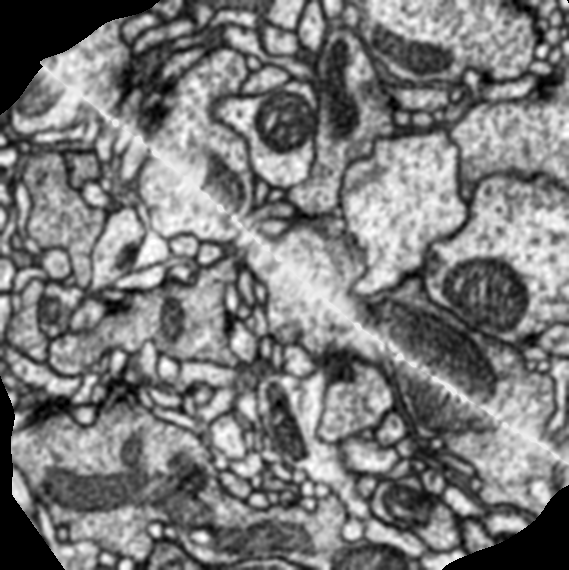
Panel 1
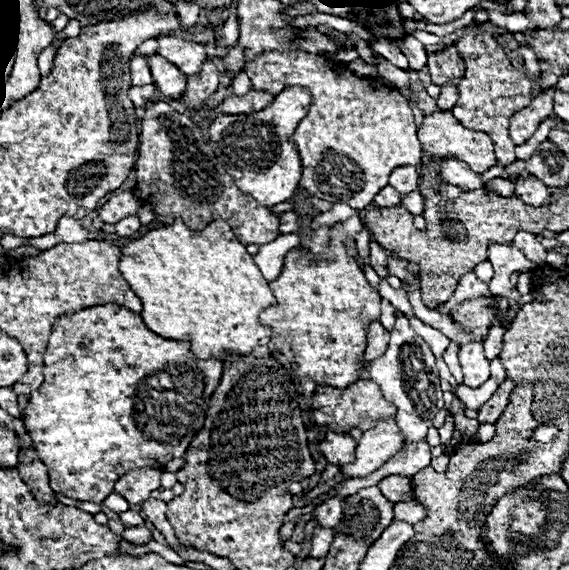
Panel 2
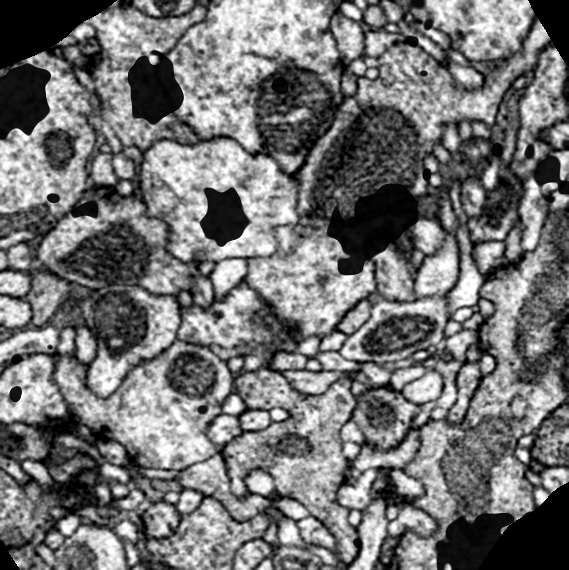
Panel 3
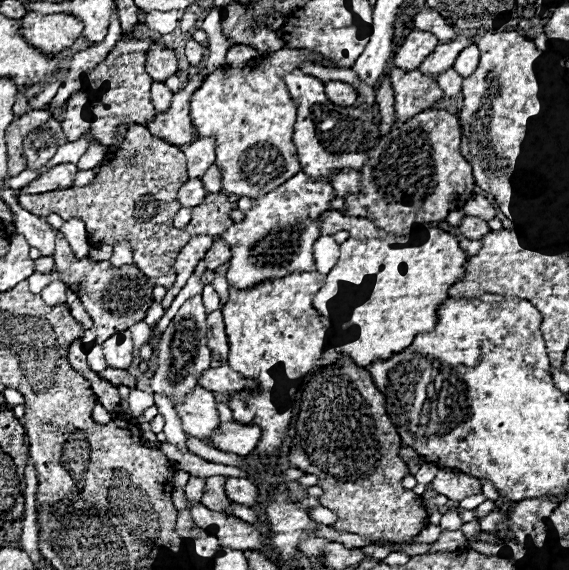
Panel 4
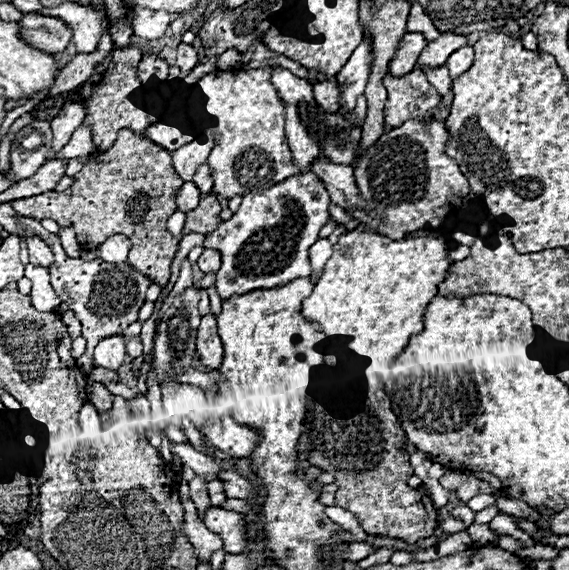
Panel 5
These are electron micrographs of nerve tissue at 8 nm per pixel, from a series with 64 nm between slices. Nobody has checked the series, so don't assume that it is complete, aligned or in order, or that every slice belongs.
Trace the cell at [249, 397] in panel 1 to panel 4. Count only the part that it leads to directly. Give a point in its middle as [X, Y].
[156, 312]

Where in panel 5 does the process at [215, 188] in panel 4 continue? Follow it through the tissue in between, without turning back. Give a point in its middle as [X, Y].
[204, 181]

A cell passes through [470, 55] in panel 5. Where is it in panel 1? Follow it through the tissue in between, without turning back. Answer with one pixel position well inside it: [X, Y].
[333, 5]

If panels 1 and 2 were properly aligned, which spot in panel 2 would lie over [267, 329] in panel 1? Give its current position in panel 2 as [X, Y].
[380, 296]

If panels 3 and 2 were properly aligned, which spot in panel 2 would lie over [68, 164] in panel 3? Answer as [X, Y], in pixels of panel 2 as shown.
[95, 184]

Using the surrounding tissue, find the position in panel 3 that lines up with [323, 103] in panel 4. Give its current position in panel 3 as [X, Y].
[107, 357]

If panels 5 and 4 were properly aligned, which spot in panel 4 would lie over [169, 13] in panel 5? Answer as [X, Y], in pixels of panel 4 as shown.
[177, 11]

